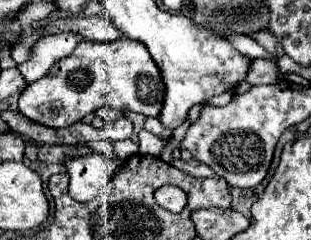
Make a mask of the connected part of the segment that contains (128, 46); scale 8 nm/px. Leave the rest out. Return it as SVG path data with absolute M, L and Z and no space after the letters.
M117 39L111 43L85 41L79 43L67 59L57 61L45 77L25 87L19 97L19 111L47 127L73 125L105 105L145 117L159 117L163 95L165 85L159 67L153 63L145 45L133 39Z

